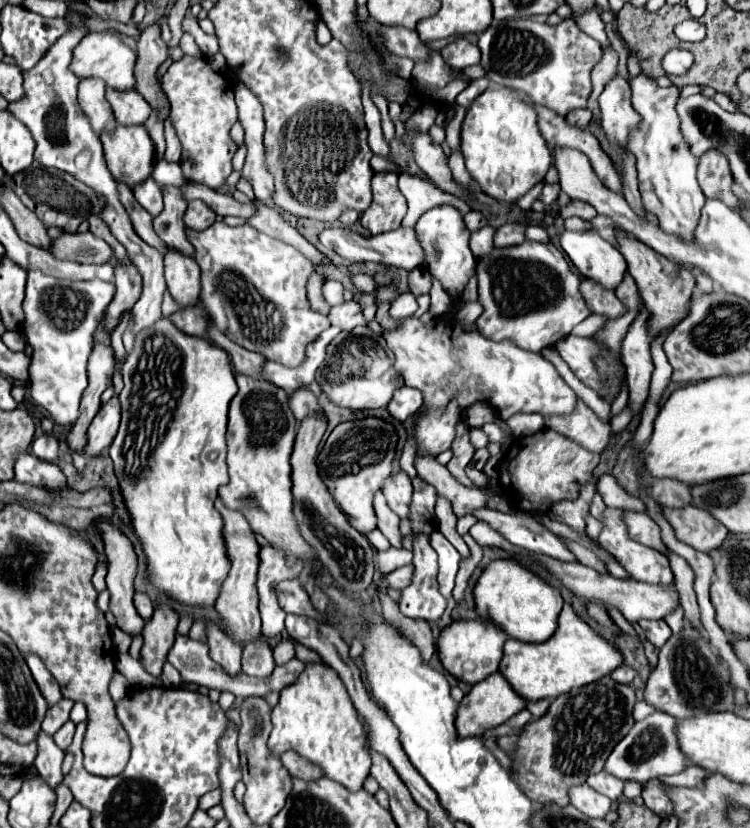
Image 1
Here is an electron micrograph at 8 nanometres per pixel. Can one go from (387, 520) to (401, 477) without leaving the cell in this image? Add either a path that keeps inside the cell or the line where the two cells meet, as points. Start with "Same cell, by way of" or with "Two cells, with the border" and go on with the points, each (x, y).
Two cells, with the border (382, 489), (383, 495), (386, 497), (388, 506), (401, 519)

